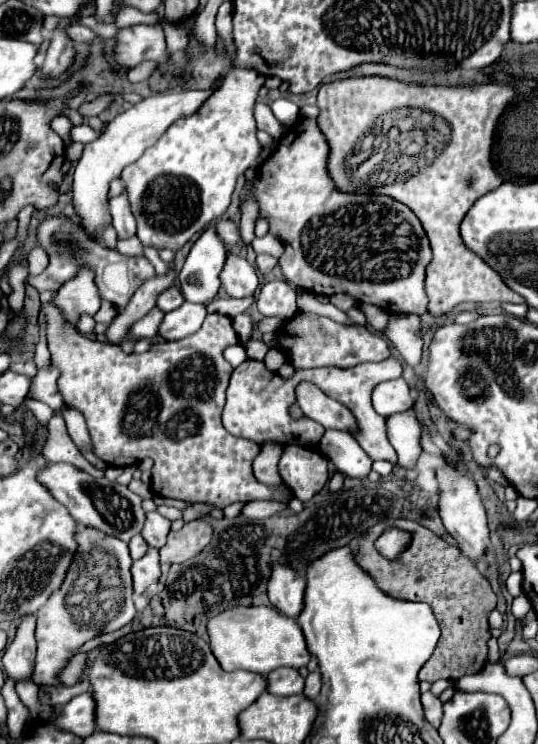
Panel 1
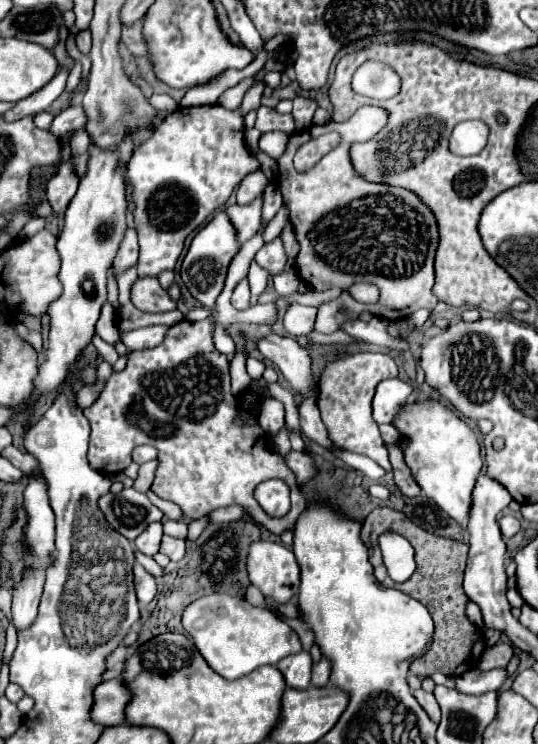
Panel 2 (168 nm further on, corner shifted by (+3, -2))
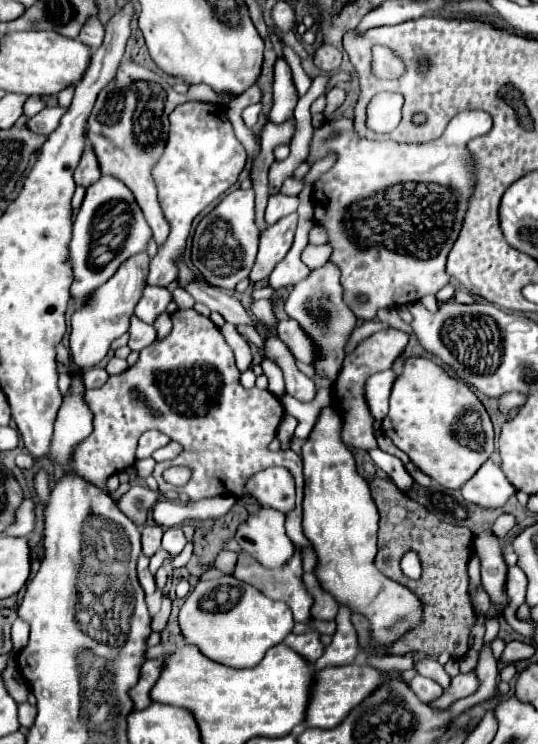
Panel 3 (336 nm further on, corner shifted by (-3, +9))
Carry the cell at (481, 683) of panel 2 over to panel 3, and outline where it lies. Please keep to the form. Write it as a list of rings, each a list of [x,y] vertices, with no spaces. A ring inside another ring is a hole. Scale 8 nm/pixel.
[[[471,671],[471,673],[459,673],[453,681],[451,681],[451,687],[443,691],[443,697],[435,699],[431,703],[431,707],[437,707],[437,709],[445,709],[449,707],[453,701],[457,699],[463,699],[467,695],[473,695],[475,691],[479,689],[479,677]]]

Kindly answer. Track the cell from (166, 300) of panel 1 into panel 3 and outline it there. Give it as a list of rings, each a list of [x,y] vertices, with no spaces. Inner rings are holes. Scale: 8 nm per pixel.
[[[145,285],[143,295],[135,305],[135,315],[145,323],[153,323],[155,317],[163,313],[169,303],[171,303],[171,293],[167,291],[167,287]]]

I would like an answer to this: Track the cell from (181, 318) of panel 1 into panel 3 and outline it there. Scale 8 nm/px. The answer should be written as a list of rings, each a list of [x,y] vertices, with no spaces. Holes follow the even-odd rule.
[[[131,317],[131,327],[129,327],[129,347],[135,349],[135,351],[141,351],[143,347],[151,345],[155,339],[157,339],[157,331],[153,325],[149,323],[143,323],[139,317]]]

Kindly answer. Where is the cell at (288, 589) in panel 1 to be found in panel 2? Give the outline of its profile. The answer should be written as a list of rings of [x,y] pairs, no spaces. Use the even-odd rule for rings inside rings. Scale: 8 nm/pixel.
[[[253,542],[249,546],[247,572],[263,596],[271,596],[277,602],[289,602],[299,592],[299,564],[293,550],[281,542]]]

